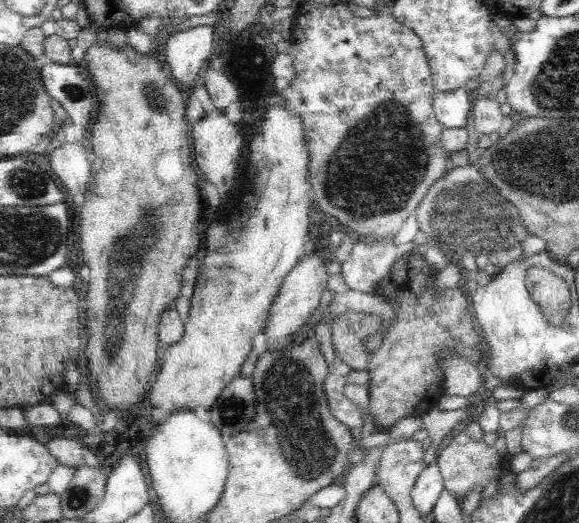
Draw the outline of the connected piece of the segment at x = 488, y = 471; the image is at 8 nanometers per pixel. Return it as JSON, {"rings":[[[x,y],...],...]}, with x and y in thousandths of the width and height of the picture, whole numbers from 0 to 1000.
{"rings":[[[798,824],[782,834],[770,857],[760,860],[751,887],[758,893],[767,918],[767,933],[791,952],[801,950],[813,941],[817,931],[831,927],[838,933],[843,922],[862,902],[867,889],[874,889],[876,876],[851,870],[850,859],[838,845],[822,845]]]}

